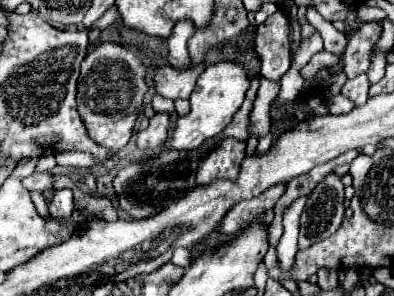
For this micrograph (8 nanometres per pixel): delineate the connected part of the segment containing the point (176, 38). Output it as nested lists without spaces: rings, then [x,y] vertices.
[[[190,20],[176,24],[172,36],[168,38],[168,62],[176,70],[188,70],[192,66],[190,54],[188,54],[188,38],[194,34],[194,24]]]

